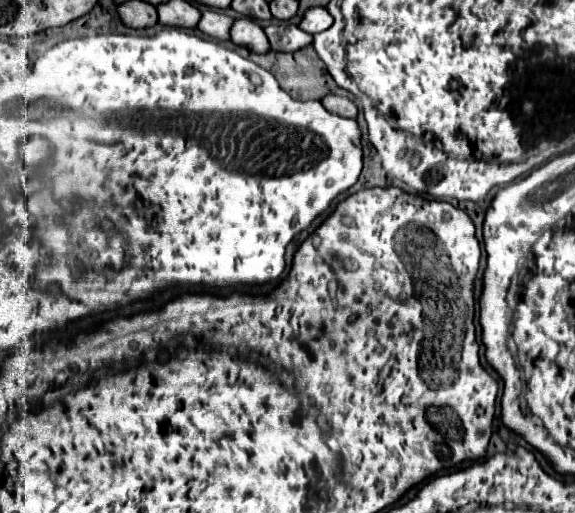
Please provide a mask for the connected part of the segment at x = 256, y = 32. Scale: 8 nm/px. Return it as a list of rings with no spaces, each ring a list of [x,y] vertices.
[[[246,18],[236,20],[232,30],[230,30],[230,36],[232,36],[234,44],[238,44],[242,48],[248,48],[250,52],[266,54],[270,50],[270,44],[268,44],[268,38],[266,38],[264,30],[252,20],[246,20]]]

